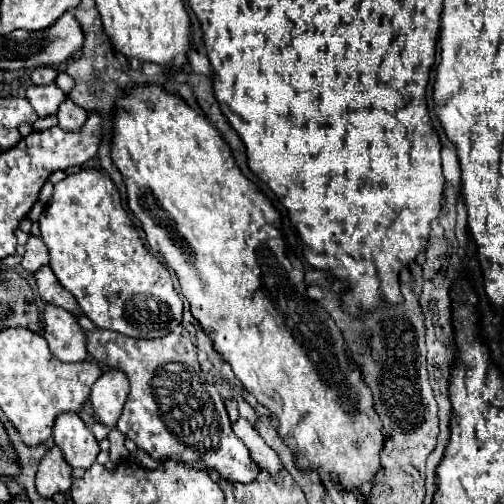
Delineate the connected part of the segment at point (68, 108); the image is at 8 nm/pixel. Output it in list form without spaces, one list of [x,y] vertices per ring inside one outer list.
[[[67,98],[57,110],[57,120],[59,120],[59,128],[61,130],[77,132],[83,126],[83,122],[87,120],[87,112],[81,110],[81,106],[77,106],[75,102],[71,102]]]

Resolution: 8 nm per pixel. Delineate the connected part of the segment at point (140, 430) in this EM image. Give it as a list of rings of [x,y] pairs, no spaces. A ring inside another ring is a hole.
[[[101,328],[85,332],[85,338],[87,338],[85,342],[87,352],[97,362],[101,362],[107,368],[115,366],[117,370],[125,372],[125,376],[129,378],[131,390],[125,402],[125,410],[117,422],[117,428],[125,434],[125,438],[131,438],[139,448],[149,452],[151,458],[155,460],[173,458],[173,460],[187,462],[195,468],[199,468],[199,462],[203,462],[205,468],[217,470],[223,476],[229,476],[241,484],[249,484],[253,482],[253,478],[259,476],[261,466],[251,460],[245,444],[233,434],[223,398],[219,396],[215,386],[207,382],[205,374],[201,372],[195,344],[189,338],[167,334],[157,340],[137,340],[137,338],[129,338],[125,334],[119,334],[113,330],[101,330]]]

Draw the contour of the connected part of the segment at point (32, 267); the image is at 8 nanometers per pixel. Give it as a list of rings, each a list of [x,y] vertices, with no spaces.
[[[29,234],[29,240],[25,244],[25,254],[23,254],[23,260],[21,260],[21,266],[27,270],[27,272],[35,272],[39,270],[39,266],[43,264],[49,264],[49,254],[45,250],[45,244],[41,240],[41,236],[35,236],[35,234]]]

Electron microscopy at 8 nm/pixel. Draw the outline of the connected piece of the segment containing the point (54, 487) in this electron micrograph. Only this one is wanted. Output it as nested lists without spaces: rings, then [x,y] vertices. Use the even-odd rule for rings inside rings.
[[[57,446],[49,448],[39,462],[35,474],[35,488],[41,496],[53,496],[55,492],[67,492],[71,488],[71,466],[63,460]]]

